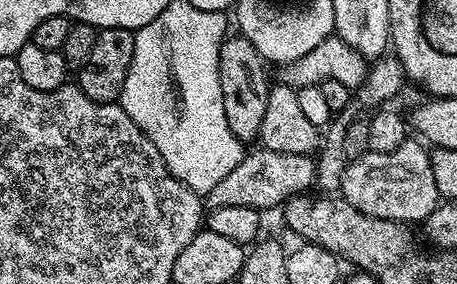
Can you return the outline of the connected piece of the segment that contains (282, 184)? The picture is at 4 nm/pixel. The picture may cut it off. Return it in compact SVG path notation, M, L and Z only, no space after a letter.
M261 147L260 152L249 151L206 194L206 204L209 209L221 208L222 206L250 206L267 210L267 208L279 209L287 204L289 198L298 196L309 191L316 183L316 161L312 156L302 154L286 154L285 152L275 152L266 147Z

